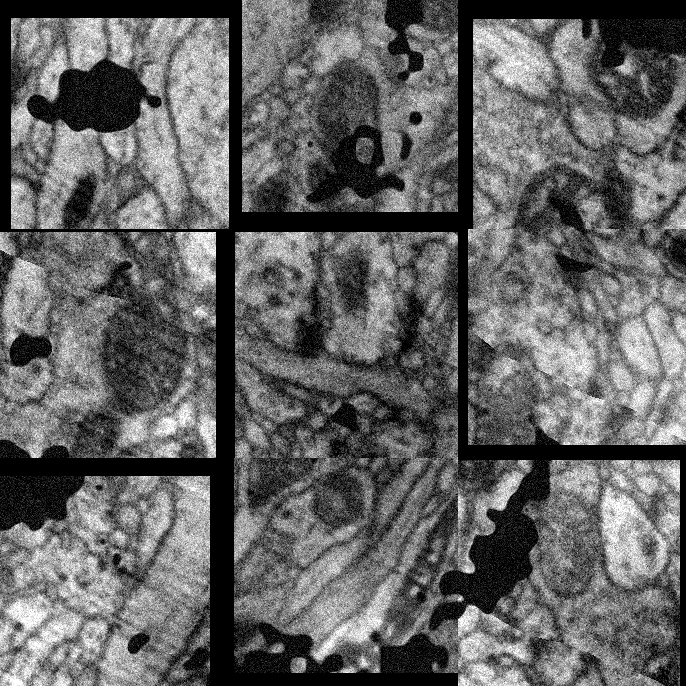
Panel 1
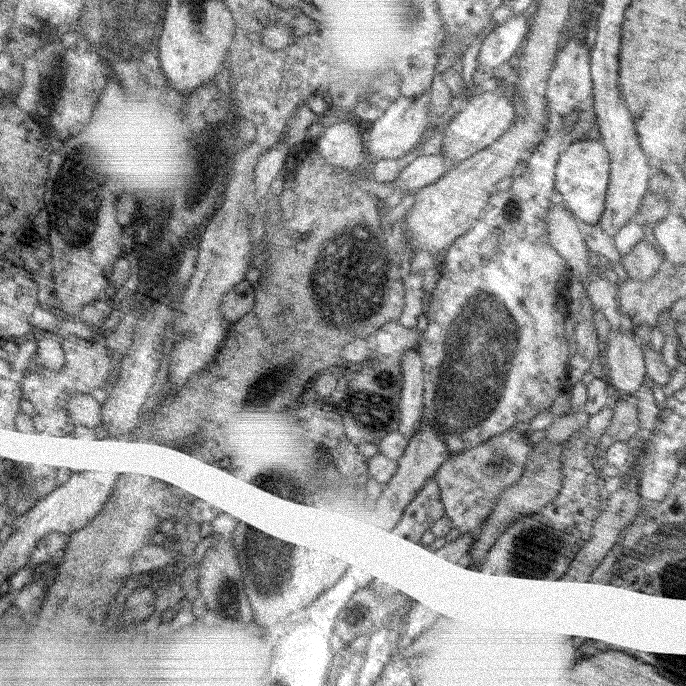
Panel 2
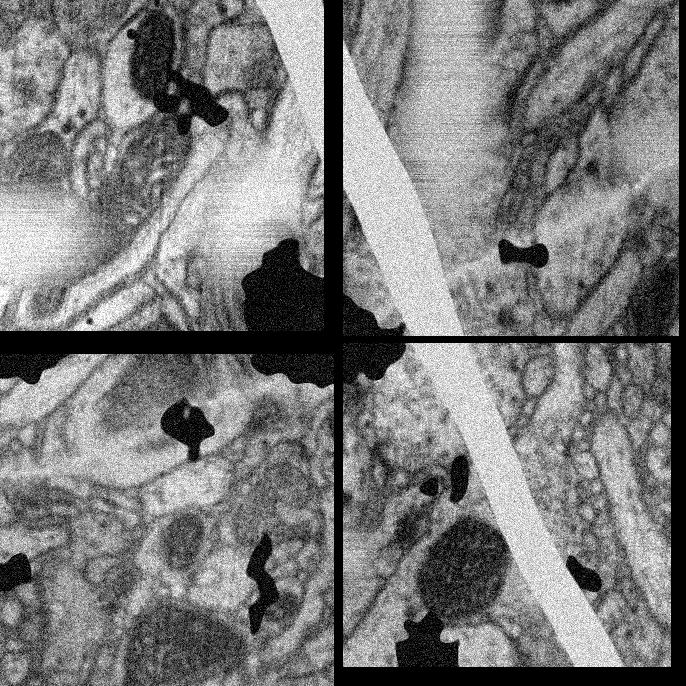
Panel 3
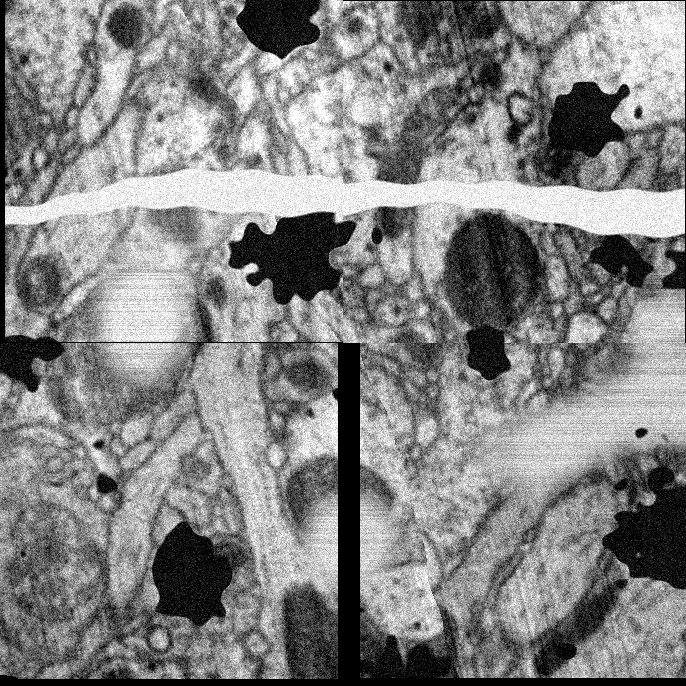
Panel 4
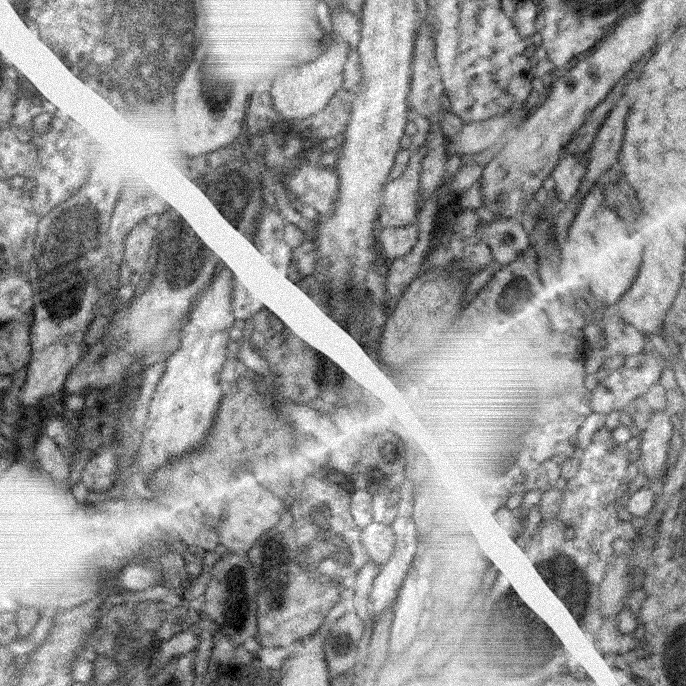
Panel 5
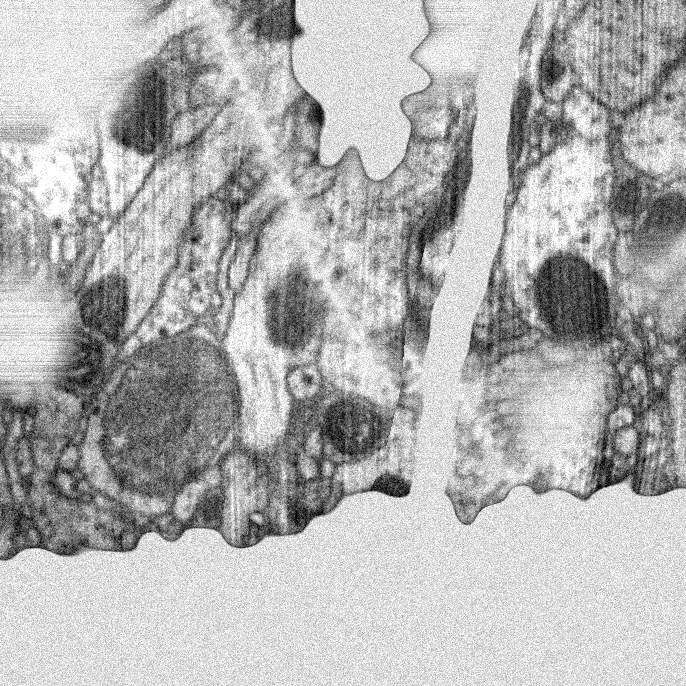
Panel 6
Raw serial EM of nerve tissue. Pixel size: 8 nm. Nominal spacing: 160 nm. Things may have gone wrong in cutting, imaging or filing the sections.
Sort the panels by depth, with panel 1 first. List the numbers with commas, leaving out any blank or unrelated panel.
1, 2, 5, 3, 6, 4

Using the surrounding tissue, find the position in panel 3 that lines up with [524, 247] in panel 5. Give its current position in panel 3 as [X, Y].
[514, 211]

